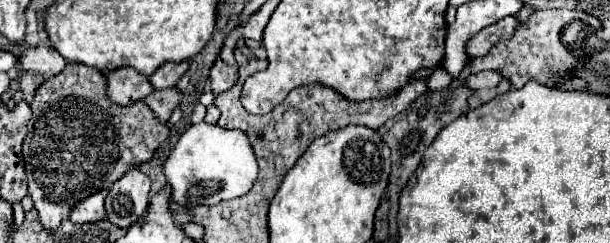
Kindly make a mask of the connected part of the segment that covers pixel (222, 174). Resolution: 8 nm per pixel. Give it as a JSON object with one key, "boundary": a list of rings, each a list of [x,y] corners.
{"boundary":[[[197,123],[191,125],[175,143],[163,163],[163,175],[171,187],[171,201],[197,207],[217,205],[219,201],[245,195],[257,179],[257,159],[243,131],[221,129],[219,125]]]}

